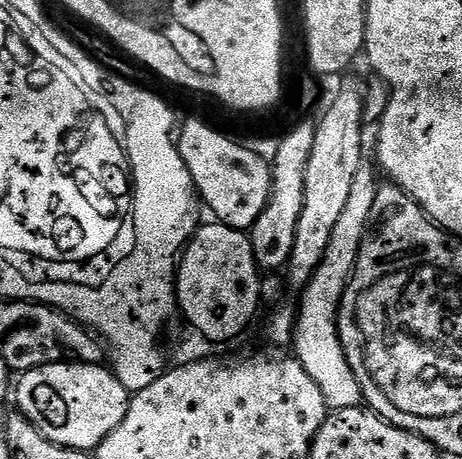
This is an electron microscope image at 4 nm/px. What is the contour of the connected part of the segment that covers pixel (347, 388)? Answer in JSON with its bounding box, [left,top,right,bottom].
[294,134,378,410]

